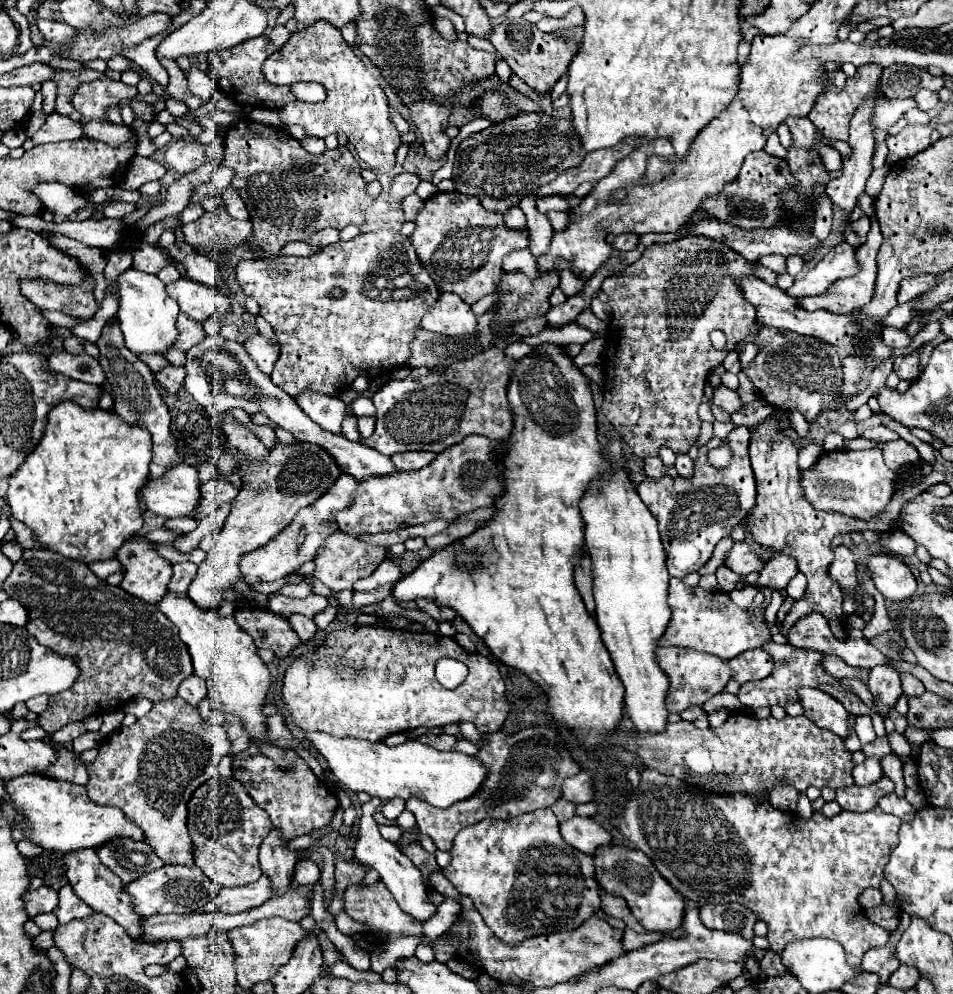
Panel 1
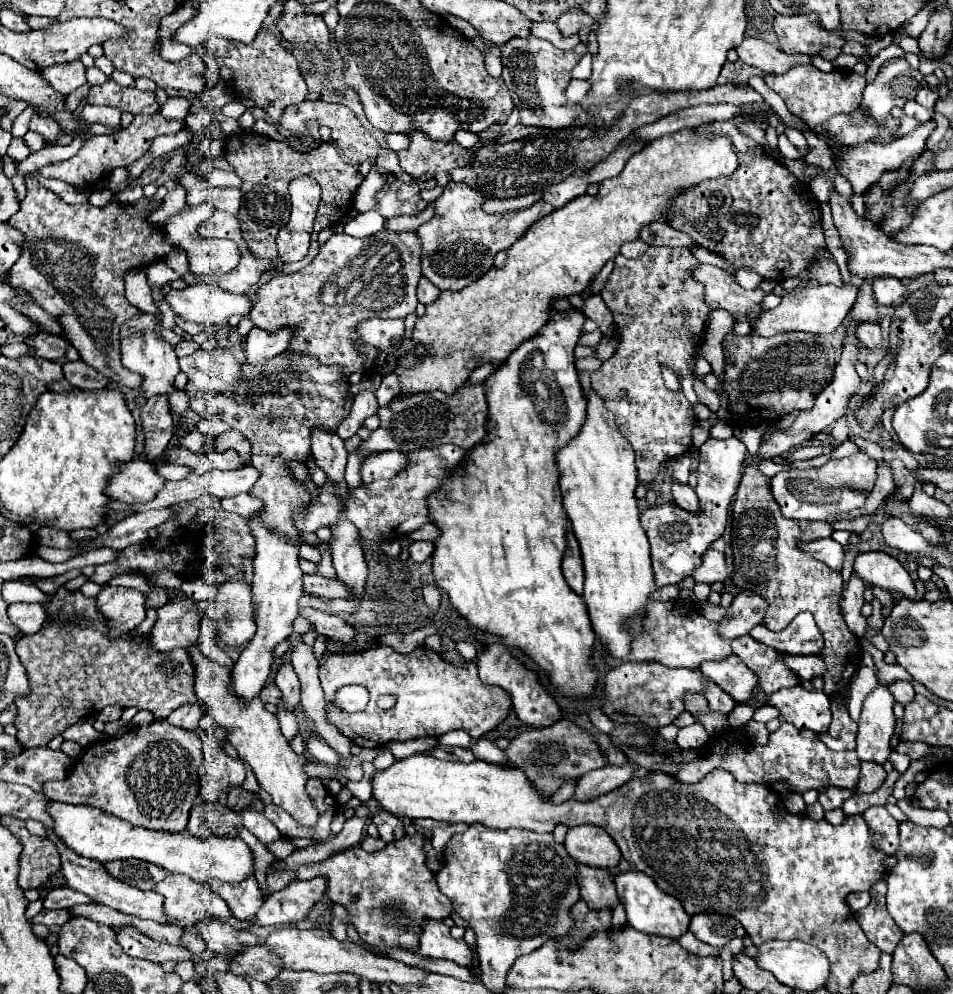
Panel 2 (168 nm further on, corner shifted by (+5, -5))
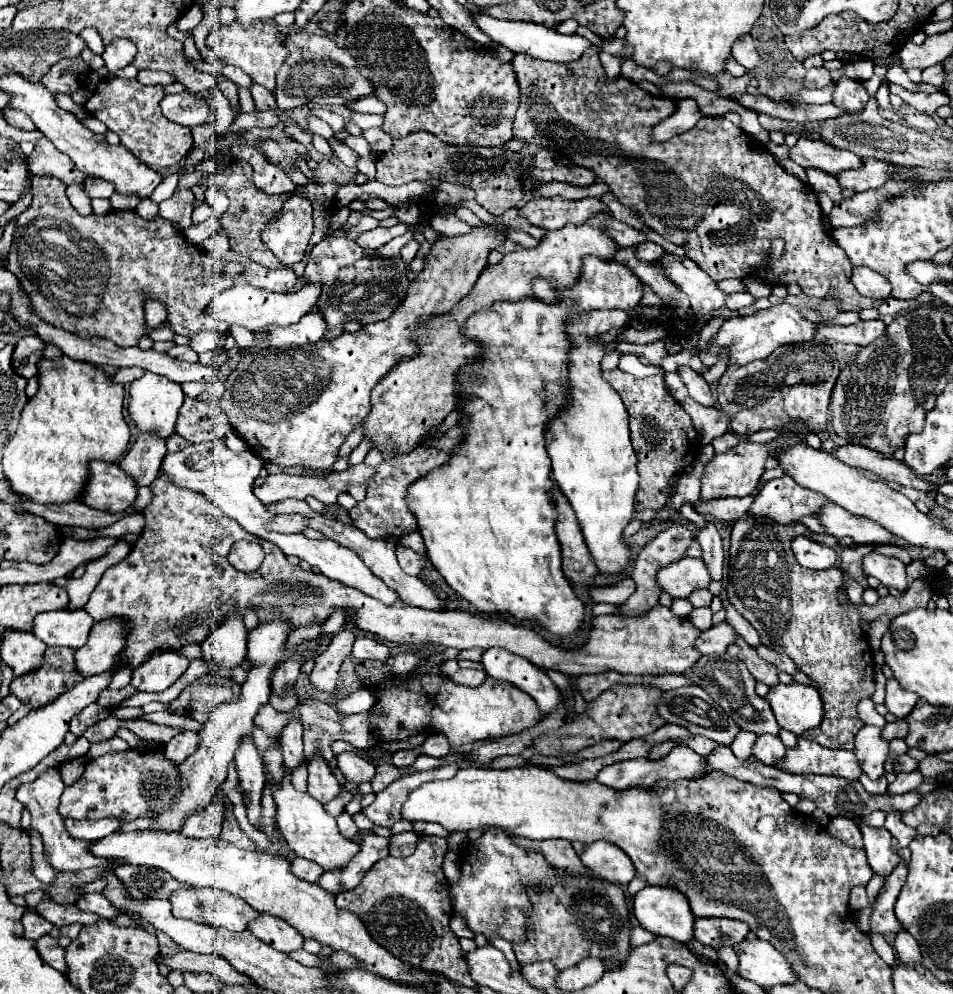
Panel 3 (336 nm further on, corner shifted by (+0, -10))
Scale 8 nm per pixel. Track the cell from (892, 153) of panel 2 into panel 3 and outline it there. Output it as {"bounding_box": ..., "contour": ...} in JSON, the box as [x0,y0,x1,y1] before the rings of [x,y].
{"bounding_box":[790,139,864,177],"contour":[[[798,139],[798,143],[790,149],[790,159],[794,159],[802,167],[816,167],[834,177],[848,169],[860,169],[864,163],[862,157],[852,151],[836,149],[822,141],[810,139]]]}

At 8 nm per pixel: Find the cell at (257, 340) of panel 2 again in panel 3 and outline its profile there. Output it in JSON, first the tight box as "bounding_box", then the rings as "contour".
{"bounding_box":[266,311,324,347],"contour":[[[318,311],[306,313],[298,323],[288,327],[270,327],[266,331],[270,347],[288,347],[288,345],[306,345],[316,343],[324,335],[324,317]]]}

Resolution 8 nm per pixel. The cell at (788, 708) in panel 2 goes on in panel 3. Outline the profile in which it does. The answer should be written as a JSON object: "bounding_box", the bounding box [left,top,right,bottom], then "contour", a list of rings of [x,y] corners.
{"bounding_box":[766,683,824,735],"contour":[[[778,683],[776,687],[770,687],[766,701],[774,711],[778,725],[794,735],[802,735],[804,731],[818,727],[824,719],[822,697],[808,685]]]}

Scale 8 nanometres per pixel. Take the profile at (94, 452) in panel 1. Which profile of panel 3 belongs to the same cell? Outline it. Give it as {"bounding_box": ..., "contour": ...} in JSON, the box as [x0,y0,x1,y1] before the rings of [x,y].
{"bounding_box":[4,355,130,505],"contour":[[[66,355],[60,359],[44,359],[40,361],[40,389],[28,401],[28,407],[24,407],[20,429],[16,429],[16,435],[4,449],[4,475],[10,491],[22,501],[38,505],[80,501],[90,479],[90,461],[120,461],[128,441],[130,429],[124,419],[124,387],[120,383],[110,383],[100,367],[74,361]]]}

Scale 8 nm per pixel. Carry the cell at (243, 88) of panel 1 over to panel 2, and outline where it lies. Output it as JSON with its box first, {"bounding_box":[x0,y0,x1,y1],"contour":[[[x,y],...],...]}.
{"bounding_box":[207,28,308,124],"contour":[[[261,28],[255,42],[251,44],[211,38],[211,42],[207,42],[207,48],[211,48],[211,54],[215,56],[219,66],[229,66],[233,70],[235,96],[253,100],[261,110],[271,116],[273,124],[279,124],[279,116],[287,106],[301,104],[307,98],[308,87],[304,78],[299,76],[297,58],[285,46],[285,42],[267,28]]]}

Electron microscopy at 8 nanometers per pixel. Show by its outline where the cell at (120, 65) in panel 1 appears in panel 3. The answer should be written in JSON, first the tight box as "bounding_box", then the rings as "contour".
{"bounding_box":[102,41,136,75],"contour":[[[120,41],[120,43],[112,43],[112,47],[106,47],[102,59],[106,63],[108,73],[112,75],[118,69],[130,65],[134,55],[136,55],[136,47],[132,43],[128,43],[128,41]]]}

